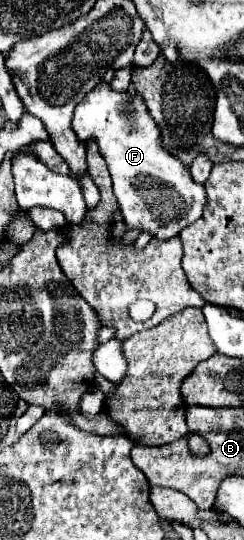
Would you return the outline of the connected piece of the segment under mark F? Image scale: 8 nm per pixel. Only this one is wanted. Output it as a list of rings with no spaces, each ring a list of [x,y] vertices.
[[[102,81],[78,103],[72,129],[82,143],[96,141],[100,147],[128,229],[148,231],[156,239],[172,239],[200,219],[208,201],[204,185],[190,177],[190,167],[184,167],[180,159],[164,149],[160,143],[160,127],[148,115],[148,107],[144,107],[140,95],[114,91]]]

